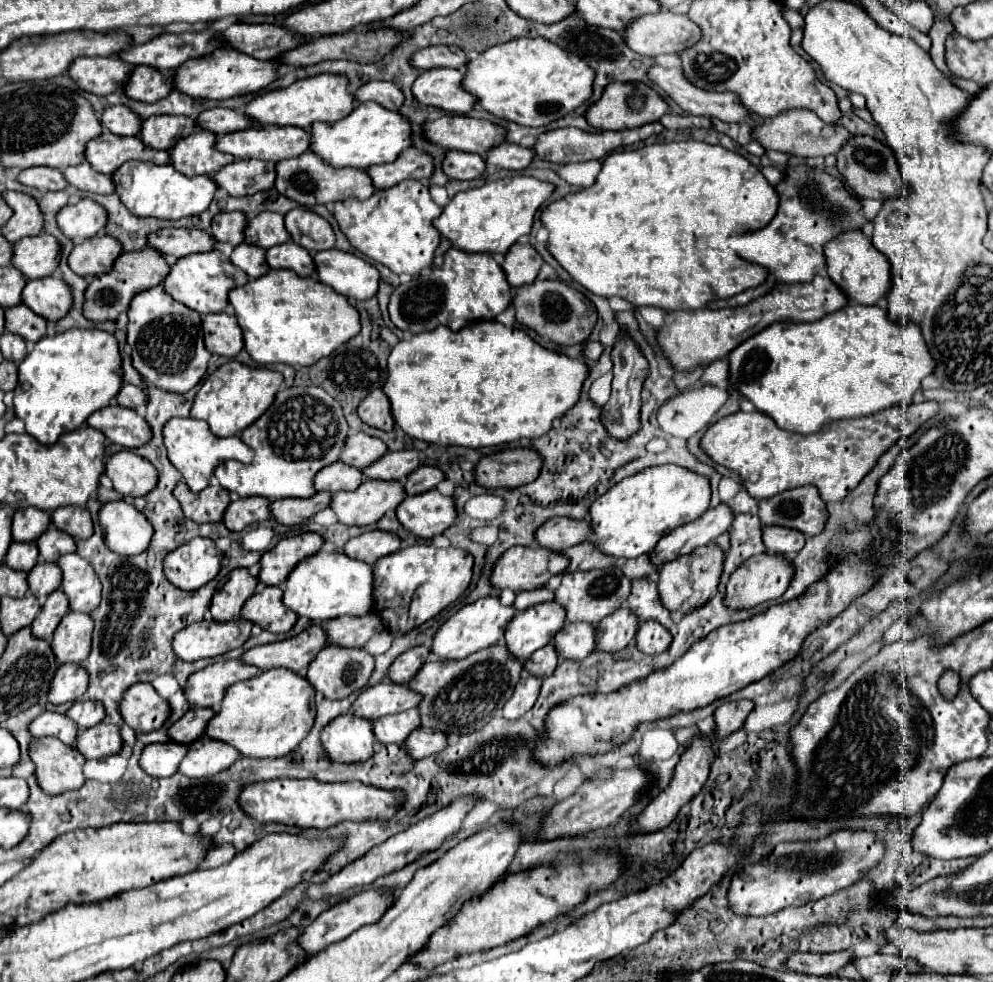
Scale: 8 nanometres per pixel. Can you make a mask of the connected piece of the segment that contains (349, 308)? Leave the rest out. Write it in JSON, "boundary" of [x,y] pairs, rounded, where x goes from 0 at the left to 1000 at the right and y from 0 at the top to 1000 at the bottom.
{"boundary":[[[272,275],[260,285],[252,285],[248,291],[236,293],[232,297],[232,310],[236,312],[236,320],[246,338],[246,354],[260,371],[284,369],[292,373],[312,373],[328,365],[328,360],[334,360],[340,352],[344,352],[344,348],[350,348],[356,340],[361,340],[361,336],[365,336],[363,320],[348,301],[316,283],[300,283],[294,275]]]}

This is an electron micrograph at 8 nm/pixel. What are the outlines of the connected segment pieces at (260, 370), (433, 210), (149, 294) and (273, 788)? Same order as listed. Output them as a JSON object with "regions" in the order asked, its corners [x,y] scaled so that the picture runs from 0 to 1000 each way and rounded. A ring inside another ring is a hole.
{"regions":[[[[232,367],[205,387],[203,395],[195,405],[191,424],[209,430],[211,440],[216,440],[218,444],[242,444],[270,418],[284,389],[286,385],[282,379],[270,377],[266,373],[248,373],[240,367]]],[[[409,183],[403,185],[395,191],[389,193],[379,193],[371,204],[361,204],[361,202],[350,202],[344,206],[336,208],[336,220],[340,224],[342,234],[348,238],[348,242],[354,246],[356,253],[361,253],[367,261],[391,271],[395,277],[399,279],[413,279],[419,281],[425,277],[425,273],[435,271],[437,267],[437,257],[443,251],[443,238],[441,234],[435,230],[435,224],[445,216],[445,210],[441,210],[429,187],[421,185],[421,183]]],[[[163,291],[135,301],[129,316],[129,350],[133,354],[133,371],[143,385],[163,397],[179,401],[189,399],[203,387],[213,363],[205,352],[203,322],[175,308]]],[[[272,794],[272,796],[258,796],[248,800],[242,809],[244,825],[268,839],[268,837],[284,837],[290,841],[304,841],[304,843],[332,843],[346,835],[393,835],[399,827],[397,819],[403,819],[407,813],[403,809],[393,809],[391,804],[367,800],[365,796],[344,796],[344,798],[326,798],[320,794]]]]}

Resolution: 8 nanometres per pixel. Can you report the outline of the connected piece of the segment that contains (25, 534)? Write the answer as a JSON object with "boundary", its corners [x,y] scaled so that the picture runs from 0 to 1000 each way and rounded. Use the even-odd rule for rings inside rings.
{"boundary":[[[20,517],[14,523],[14,532],[12,532],[12,548],[16,552],[32,552],[38,550],[42,542],[46,542],[50,536],[50,523],[42,521],[42,519],[34,519],[30,517]]]}

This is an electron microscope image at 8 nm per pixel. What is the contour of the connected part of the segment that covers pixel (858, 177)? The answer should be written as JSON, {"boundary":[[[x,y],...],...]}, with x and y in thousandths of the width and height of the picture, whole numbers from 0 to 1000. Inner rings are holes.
{"boundary":[[[858,138],[856,145],[842,157],[842,171],[852,181],[854,189],[862,196],[864,202],[880,202],[892,206],[896,202],[910,202],[910,181],[904,173],[902,157],[896,149],[876,141],[876,138]]]}

